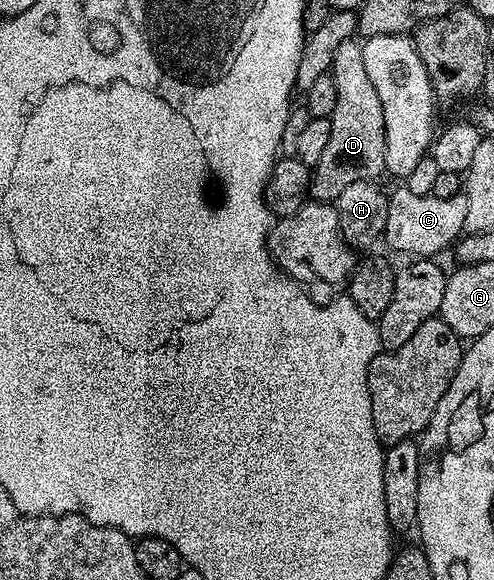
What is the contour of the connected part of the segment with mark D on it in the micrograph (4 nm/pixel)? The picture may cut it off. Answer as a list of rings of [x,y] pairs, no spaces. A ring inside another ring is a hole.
[[[356,39],[343,41],[335,50],[331,75],[335,82],[335,110],[329,115],[331,122],[331,139],[323,150],[323,158],[311,169],[309,195],[317,202],[335,202],[351,182],[373,180],[385,172],[385,123],[383,122],[383,102],[379,102],[379,94],[375,85],[367,75],[363,66],[363,50]]]

